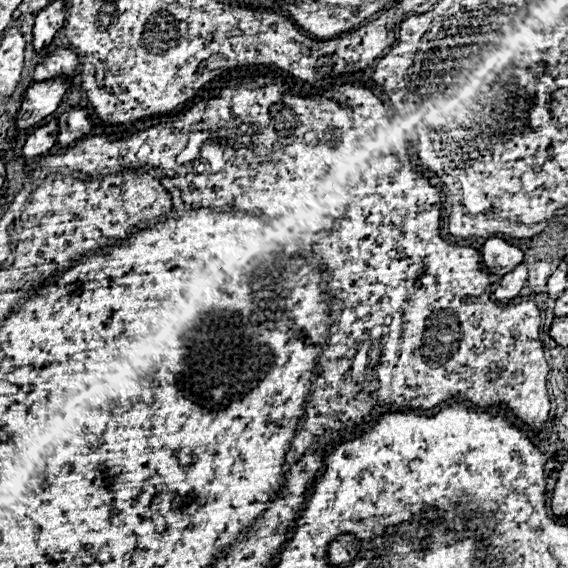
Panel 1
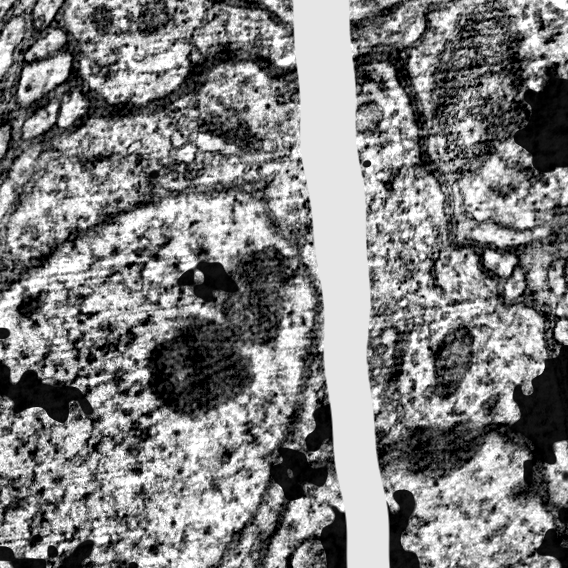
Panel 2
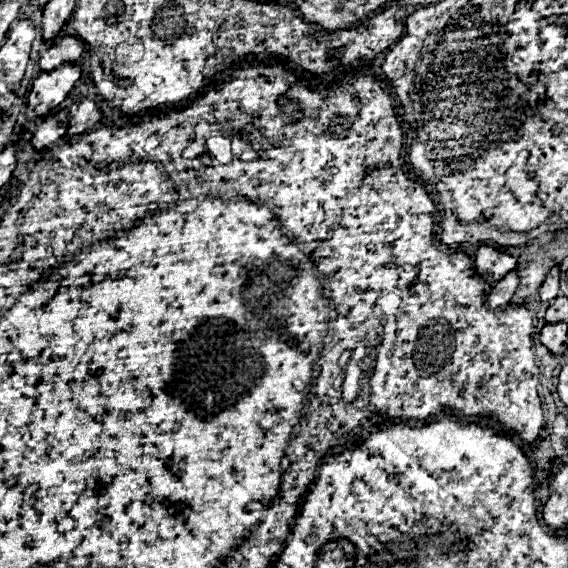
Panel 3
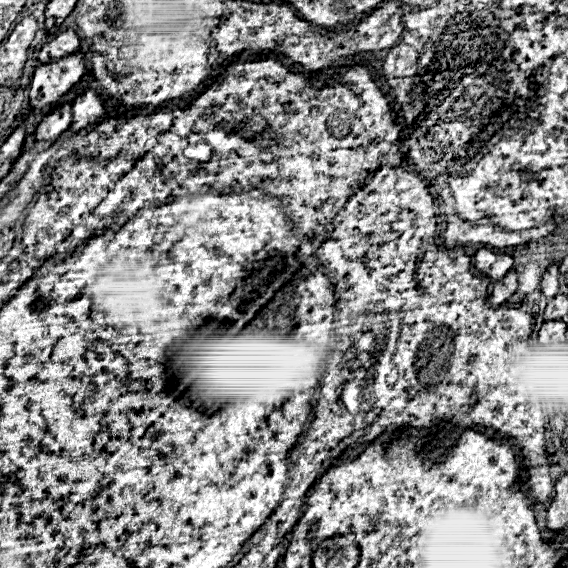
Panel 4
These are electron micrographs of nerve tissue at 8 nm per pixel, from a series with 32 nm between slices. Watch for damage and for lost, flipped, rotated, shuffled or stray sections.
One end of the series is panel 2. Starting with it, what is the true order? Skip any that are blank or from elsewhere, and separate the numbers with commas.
2, 4, 3, 1

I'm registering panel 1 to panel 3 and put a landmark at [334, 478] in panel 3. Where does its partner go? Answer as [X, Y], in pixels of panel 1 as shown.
[342, 471]

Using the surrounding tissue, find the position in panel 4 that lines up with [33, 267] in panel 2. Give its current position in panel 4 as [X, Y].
[46, 265]

